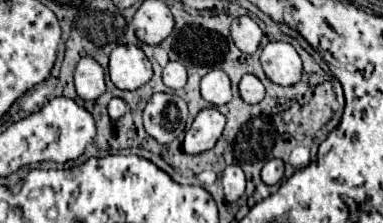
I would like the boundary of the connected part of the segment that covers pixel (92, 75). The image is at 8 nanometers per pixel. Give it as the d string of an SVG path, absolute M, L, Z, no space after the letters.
M89 55L83 57L75 69L75 89L81 99L89 101L105 93L105 71L95 59L89 59Z

